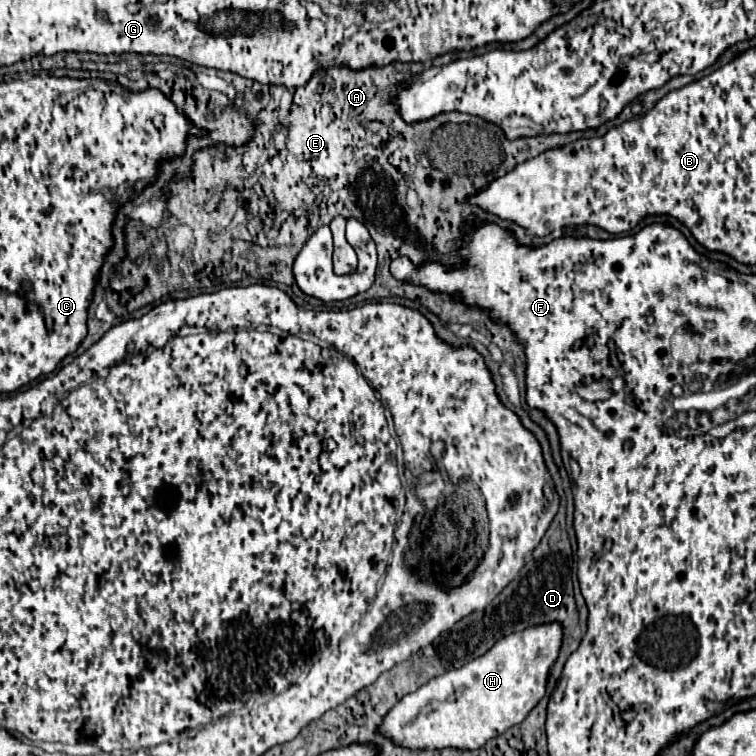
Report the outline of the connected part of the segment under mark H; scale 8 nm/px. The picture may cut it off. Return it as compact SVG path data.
M563 624L529 626L497 640L483 656L429 680L395 704L381 730L407 748L481 748L487 740L523 722L547 690L549 670L563 646Z

